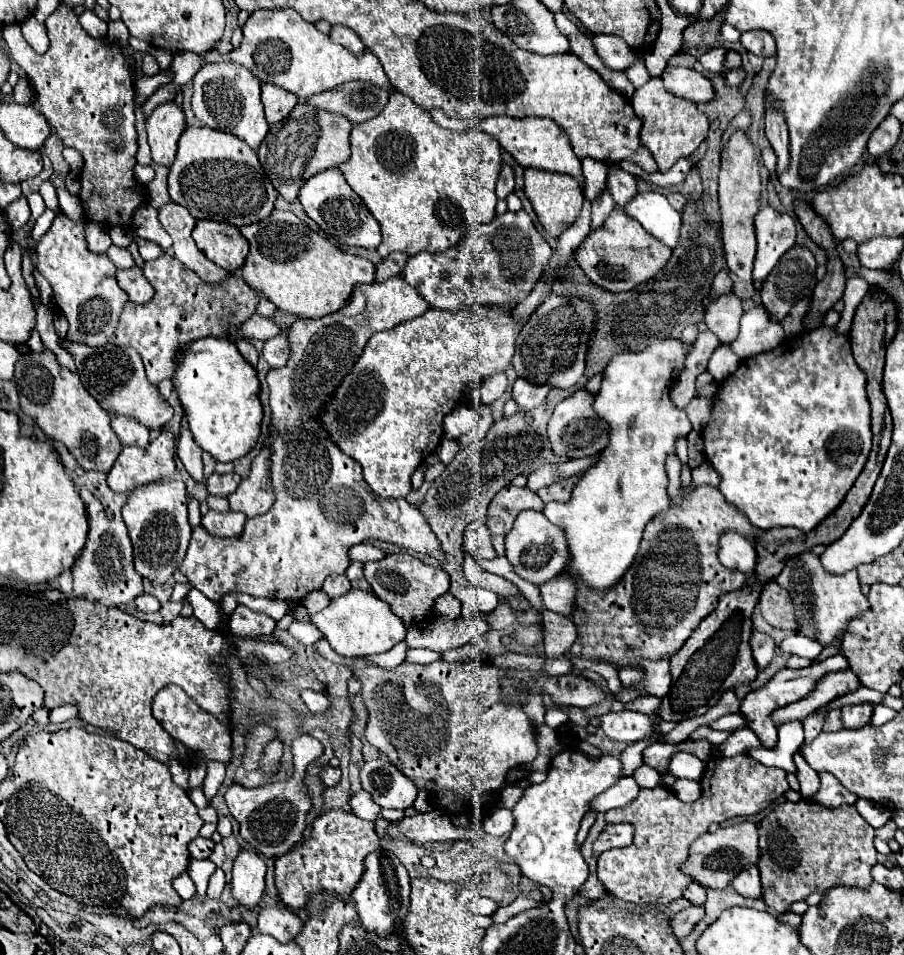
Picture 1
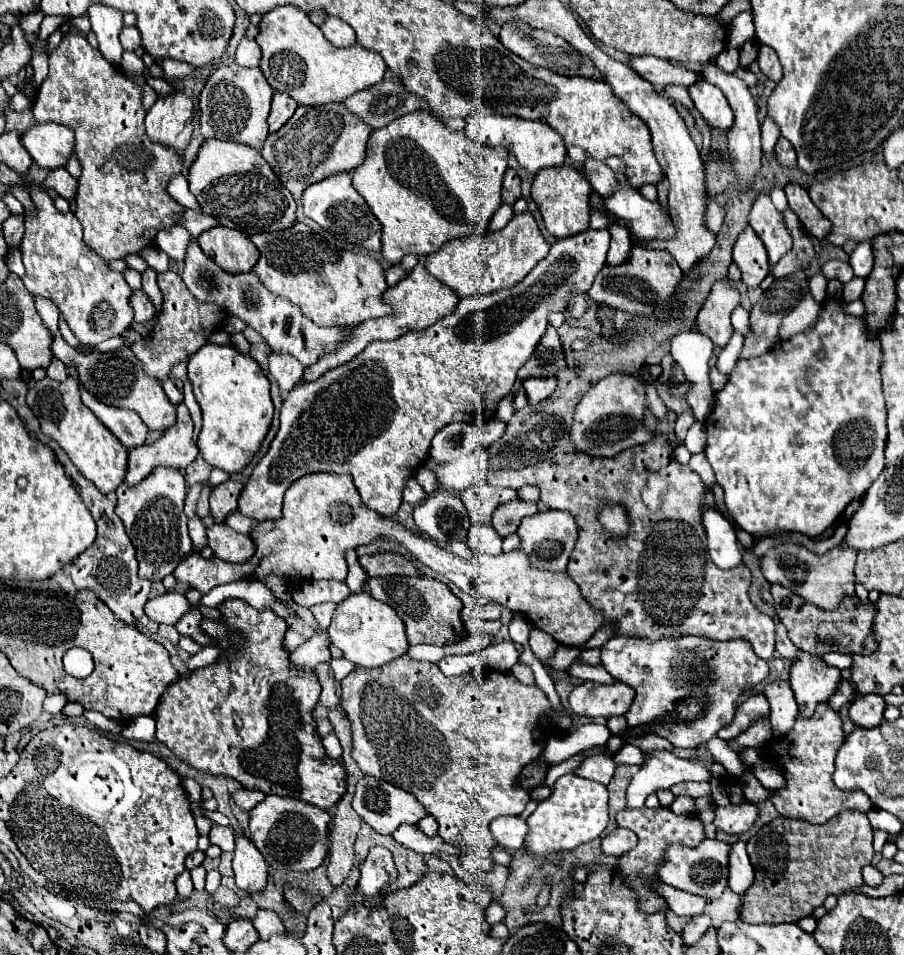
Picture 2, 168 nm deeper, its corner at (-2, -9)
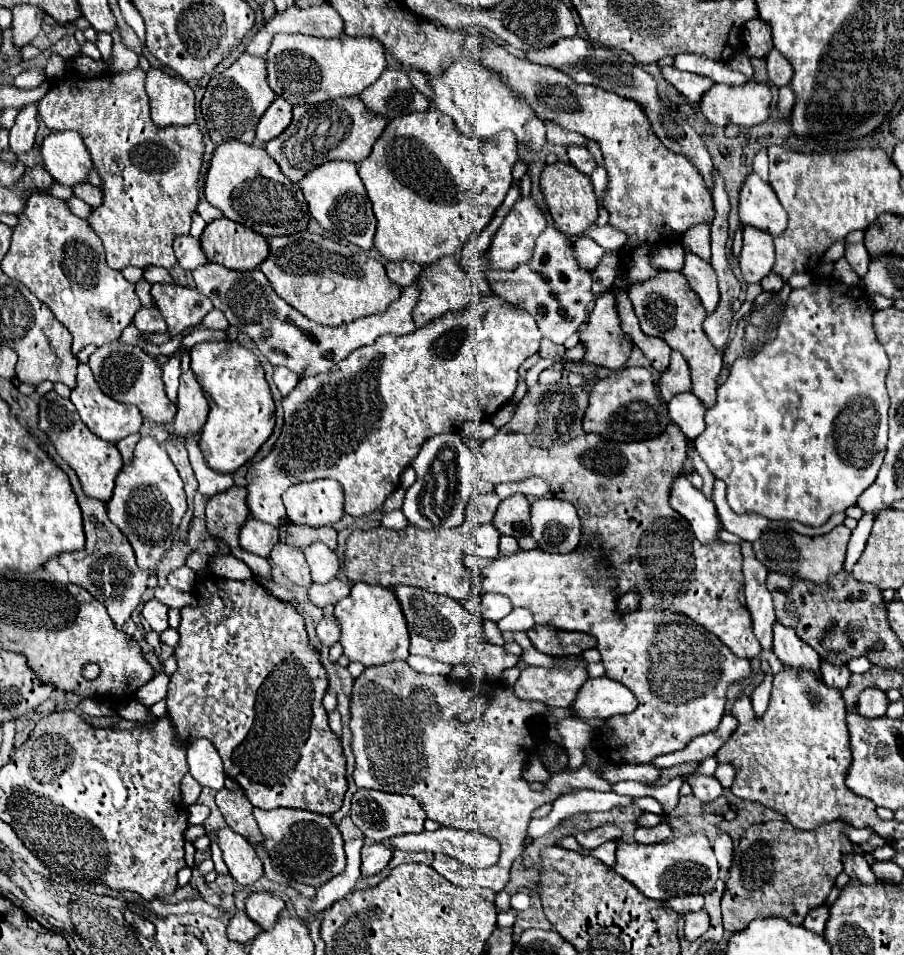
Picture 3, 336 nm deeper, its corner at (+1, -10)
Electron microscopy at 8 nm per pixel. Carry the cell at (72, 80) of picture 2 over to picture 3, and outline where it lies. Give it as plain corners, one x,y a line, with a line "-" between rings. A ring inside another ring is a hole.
134,68
132,72
116,72
116,74
108,74
108,76
102,76
98,78
98,82
88,82
88,80
80,80
80,78
74,78
74,76
64,76
60,80
52,80
50,82
50,90
46,92
46,96
38,102
38,114
40,118
44,120
44,124
50,128
50,130
76,130
80,132
88,152
90,152
90,158
94,162
94,168
98,170
100,178
102,178
102,186
100,186
100,192
102,192
102,206
98,208
92,208
90,216
86,218
86,222
90,224
90,228
98,234
98,238
102,240
104,244
104,252
106,252
106,262
110,268
114,270
120,270
124,266
138,266
138,268
144,268
144,266
162,266
162,268
172,268
176,264
176,258
174,258
174,252
172,252
172,240
174,236
178,234
188,234
190,230
190,216
192,212
196,210
198,206
198,172
202,168
202,152
204,152
204,142
202,142
202,134
198,130
196,124
192,126
184,126
184,128
176,128
176,138
174,140
158,140
158,132
160,128
156,128
156,124
150,120
150,110
148,110
148,94
146,94
146,74
140,70
140,68

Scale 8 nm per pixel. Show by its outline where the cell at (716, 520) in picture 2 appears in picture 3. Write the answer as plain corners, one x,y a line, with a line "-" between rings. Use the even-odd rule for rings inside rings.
684,476
672,484
670,504
690,522
692,532
702,544
712,544
718,540
720,518
714,502
708,500
698,488
694,488

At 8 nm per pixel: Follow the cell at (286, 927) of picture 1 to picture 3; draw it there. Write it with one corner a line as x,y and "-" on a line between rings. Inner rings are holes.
254,892
246,900
246,914
262,928
262,930
272,930
278,914
284,908
282,898
274,898
268,892

